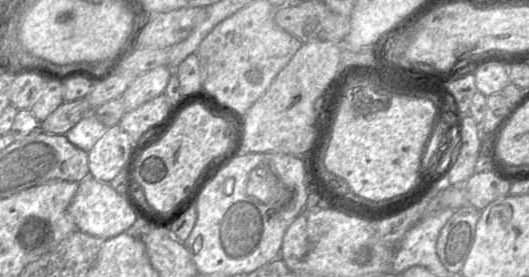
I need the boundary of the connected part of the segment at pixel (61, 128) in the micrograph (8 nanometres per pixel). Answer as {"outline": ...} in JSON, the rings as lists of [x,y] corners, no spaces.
{"outline":[[[86,97],[71,102],[63,102],[42,122],[43,132],[65,135],[90,111]]]}

